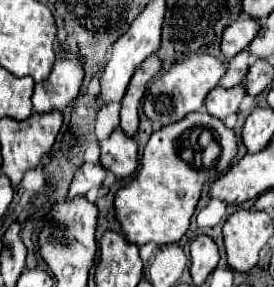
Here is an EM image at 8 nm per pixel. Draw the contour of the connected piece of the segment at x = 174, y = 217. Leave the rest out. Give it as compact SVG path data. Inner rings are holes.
M203 110L191 112L183 120L153 132L145 146L141 168L125 186L121 186L115 192L113 200L115 218L119 220L125 238L137 246L147 242L155 244L179 242L189 228L189 220L195 212L203 184L221 176L231 166L235 154L237 154L237 138L233 130L227 130L219 118L213 118ZM189 128L209 128L209 132L213 132L213 140L221 144L221 156L217 156L217 164L213 164L213 168L193 168L193 164L185 164L185 160L181 160L181 136L185 136Z

